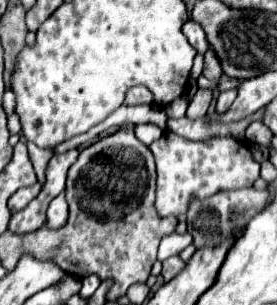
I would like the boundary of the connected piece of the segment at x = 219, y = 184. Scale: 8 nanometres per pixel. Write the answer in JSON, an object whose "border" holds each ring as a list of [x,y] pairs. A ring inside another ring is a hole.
{"border":[[[166,130],[156,142],[150,144],[150,150],[156,158],[156,168],[158,168],[158,180],[156,180],[156,210],[158,210],[158,214],[160,216],[180,216],[180,214],[188,212],[188,204],[194,198],[204,200],[222,190],[236,190],[236,188],[252,186],[260,178],[260,164],[254,160],[250,148],[242,142],[248,142],[248,140],[216,136],[216,138],[210,138],[210,142],[192,142],[192,140],[186,140],[178,134]]]}

